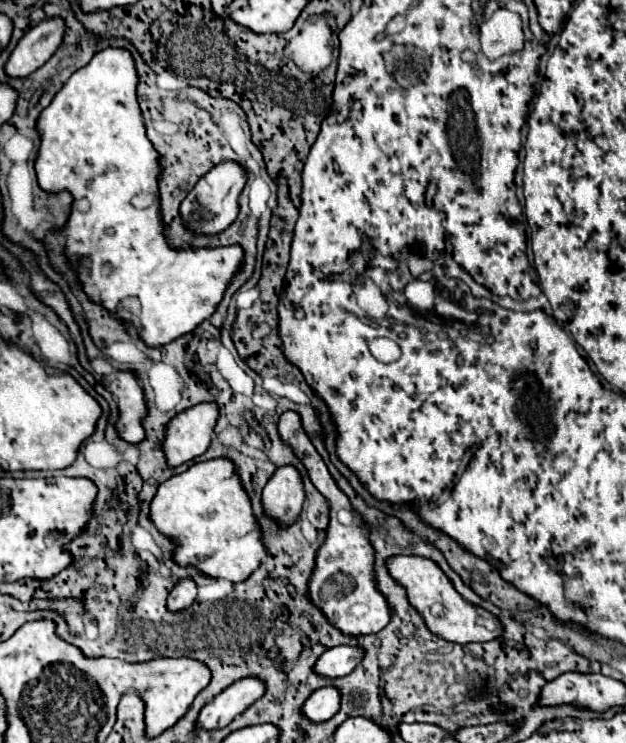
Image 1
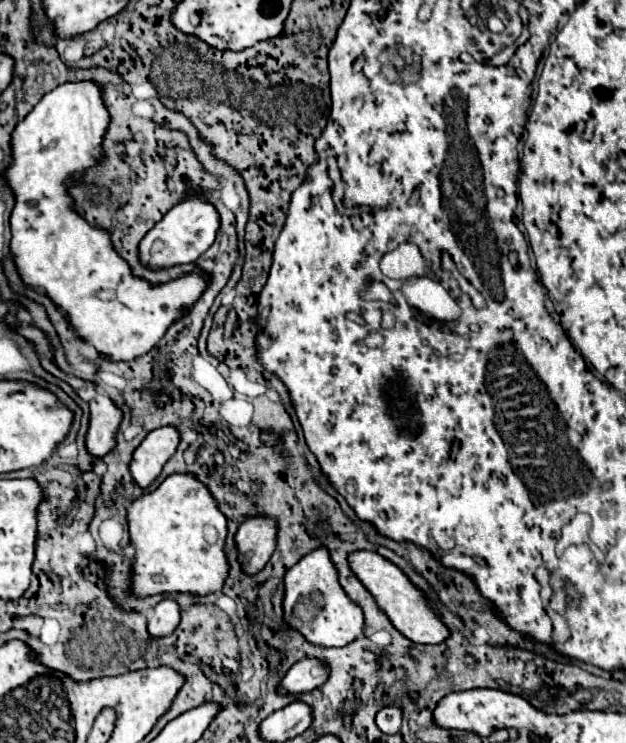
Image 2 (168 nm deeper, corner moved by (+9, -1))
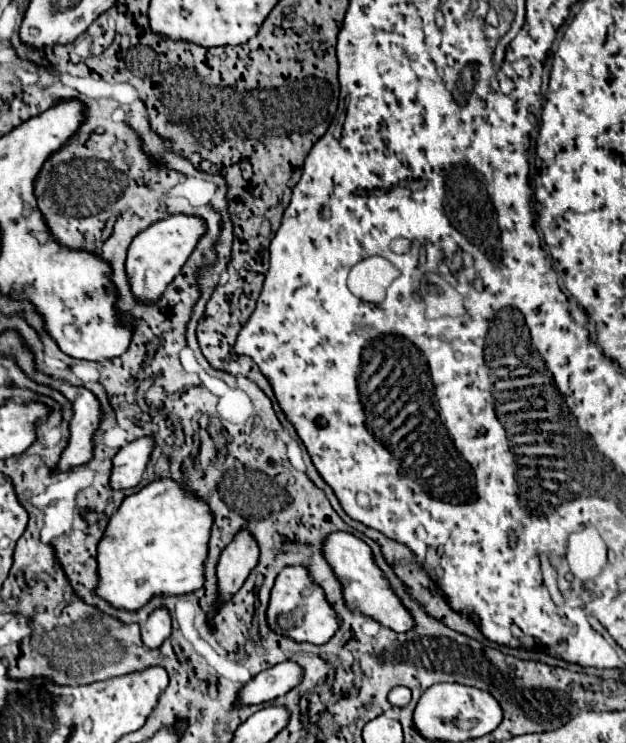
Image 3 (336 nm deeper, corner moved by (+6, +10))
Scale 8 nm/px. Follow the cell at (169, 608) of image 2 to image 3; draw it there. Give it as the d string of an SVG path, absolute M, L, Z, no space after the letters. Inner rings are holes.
M155 609L143 631L141 631L141 639L143 639L143 645L147 649L157 649L163 645L163 641L171 635L171 617L167 613L167 609Z

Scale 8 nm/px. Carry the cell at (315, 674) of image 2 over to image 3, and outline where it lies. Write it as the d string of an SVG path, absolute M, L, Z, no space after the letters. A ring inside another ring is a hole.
M285 661L271 669L265 669L241 687L241 691L237 693L235 707L239 709L243 705L261 705L273 701L299 685L301 675L303 669L293 661Z

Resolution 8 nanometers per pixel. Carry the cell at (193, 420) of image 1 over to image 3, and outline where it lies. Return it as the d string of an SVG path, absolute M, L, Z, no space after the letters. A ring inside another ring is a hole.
M141 437L121 447L113 457L113 469L109 479L111 489L135 487L141 481L151 451L153 451L153 437Z

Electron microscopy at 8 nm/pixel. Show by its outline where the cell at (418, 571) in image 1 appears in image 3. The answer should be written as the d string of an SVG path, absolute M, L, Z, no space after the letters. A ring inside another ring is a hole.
M343 531L329 533L323 539L323 557L327 557L327 563L331 565L331 569L335 569L335 577L343 581L343 601L347 601L347 607L353 613L363 613L365 617L371 617L383 627L393 629L397 633L409 631L413 627L411 613L401 605L393 589L389 587L387 579L383 577L383 573L373 563L371 549L367 547L365 541L353 537L351 533L343 533Z

